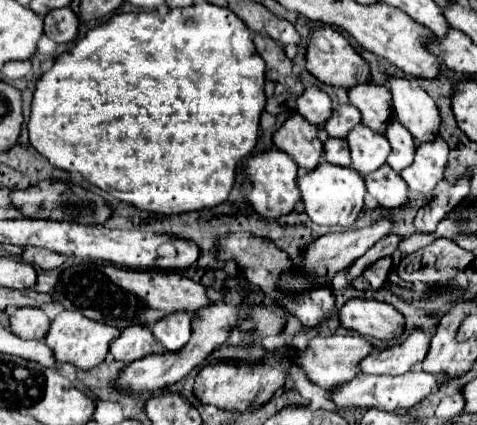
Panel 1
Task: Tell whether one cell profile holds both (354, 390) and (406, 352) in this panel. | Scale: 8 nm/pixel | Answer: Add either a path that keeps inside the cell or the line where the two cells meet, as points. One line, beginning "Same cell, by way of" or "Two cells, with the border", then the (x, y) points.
Two cells, with the border (360, 372), (395, 376), (402, 375), (415, 367), (421, 366)

